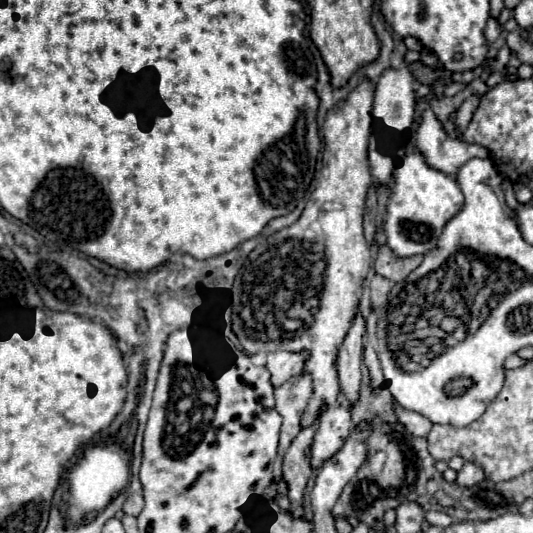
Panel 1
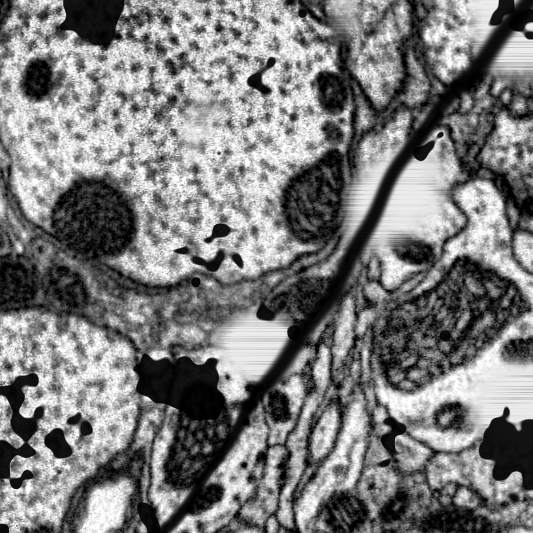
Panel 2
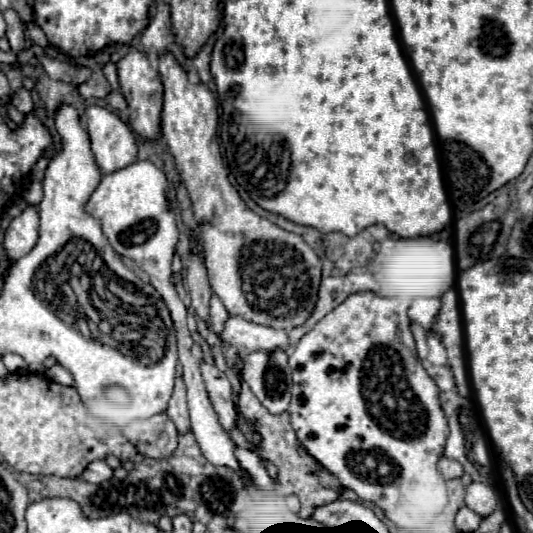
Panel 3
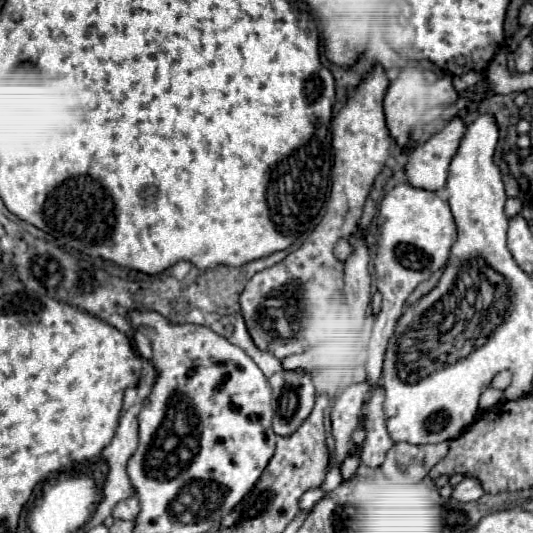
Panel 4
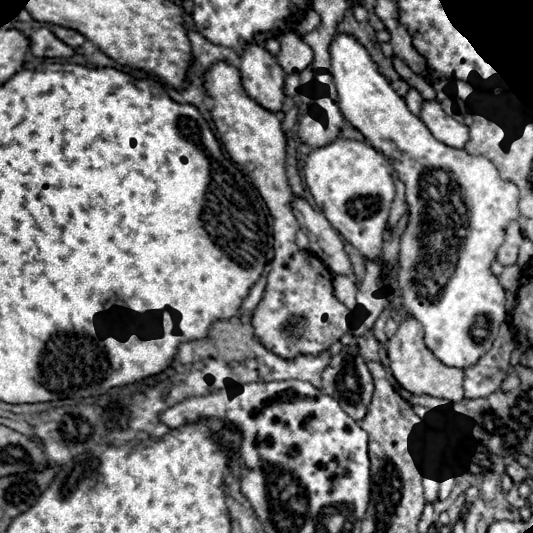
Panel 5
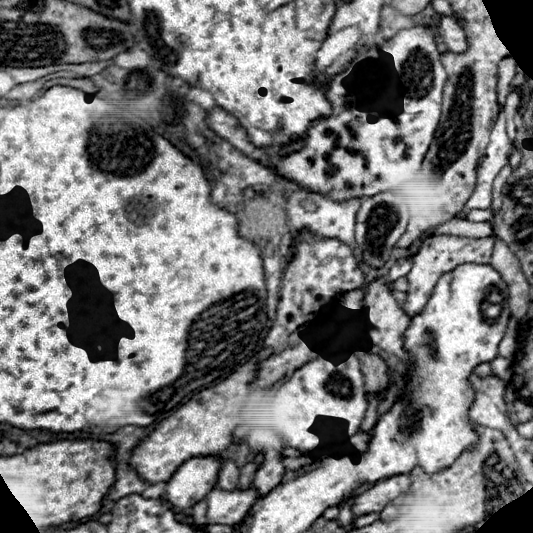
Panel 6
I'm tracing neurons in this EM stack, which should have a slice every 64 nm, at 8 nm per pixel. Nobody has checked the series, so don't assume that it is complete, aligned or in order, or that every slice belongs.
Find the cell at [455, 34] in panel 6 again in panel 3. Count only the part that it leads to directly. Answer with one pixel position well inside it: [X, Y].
[342, 514]

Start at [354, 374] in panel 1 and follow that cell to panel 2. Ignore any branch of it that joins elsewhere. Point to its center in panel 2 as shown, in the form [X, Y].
[344, 336]

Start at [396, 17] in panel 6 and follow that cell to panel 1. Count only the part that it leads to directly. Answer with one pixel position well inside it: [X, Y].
[133, 506]

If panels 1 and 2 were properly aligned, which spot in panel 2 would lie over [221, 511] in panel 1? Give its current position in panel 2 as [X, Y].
[206, 519]

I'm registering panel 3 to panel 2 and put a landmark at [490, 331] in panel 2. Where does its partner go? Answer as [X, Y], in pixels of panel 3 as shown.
[63, 314]

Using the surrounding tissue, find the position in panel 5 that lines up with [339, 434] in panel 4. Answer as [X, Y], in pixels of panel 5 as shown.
[411, 389]

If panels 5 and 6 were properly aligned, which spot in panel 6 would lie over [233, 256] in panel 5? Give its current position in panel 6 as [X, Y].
[233, 299]

